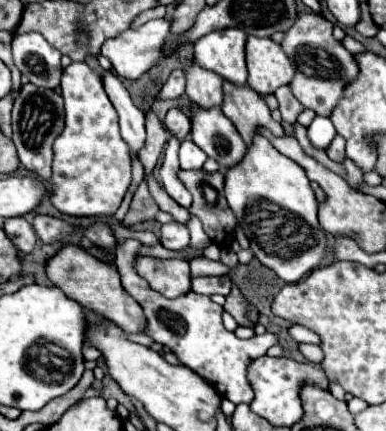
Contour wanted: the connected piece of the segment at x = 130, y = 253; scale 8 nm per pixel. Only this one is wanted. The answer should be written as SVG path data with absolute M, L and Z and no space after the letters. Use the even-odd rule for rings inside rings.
M125 239L117 247L117 259L115 265L121 273L121 285L123 289L135 297L135 301L143 307L147 317L147 335L155 339L157 343L163 343L169 347L183 365L187 365L209 382L225 399L237 403L251 403L251 385L247 381L247 365L251 359L261 357L267 353L267 349L275 343L279 343L279 337L275 333L263 333L253 335L251 339L239 339L235 333L229 333L221 323L221 305L213 303L207 295L199 293L185 293L175 299L167 299L161 293L153 291L147 281L143 281L133 271L133 259L137 249L141 247L141 241L137 239Z

